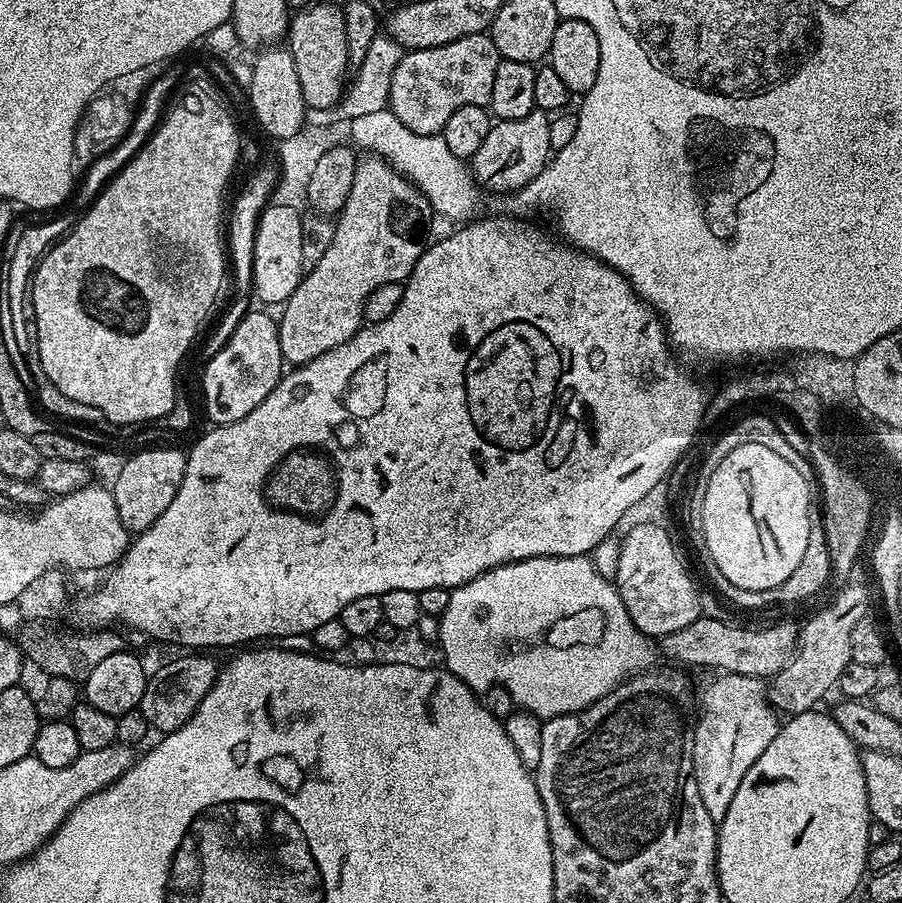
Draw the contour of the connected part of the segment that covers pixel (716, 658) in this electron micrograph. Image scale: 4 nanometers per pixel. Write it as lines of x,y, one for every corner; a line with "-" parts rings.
702,614
690,626
674,630
674,634
659,637
658,648
682,664
693,664
696,668
720,668
721,673
734,676
759,676
771,678
788,665
798,643
797,625
772,624
769,628
739,628
724,620
715,620

